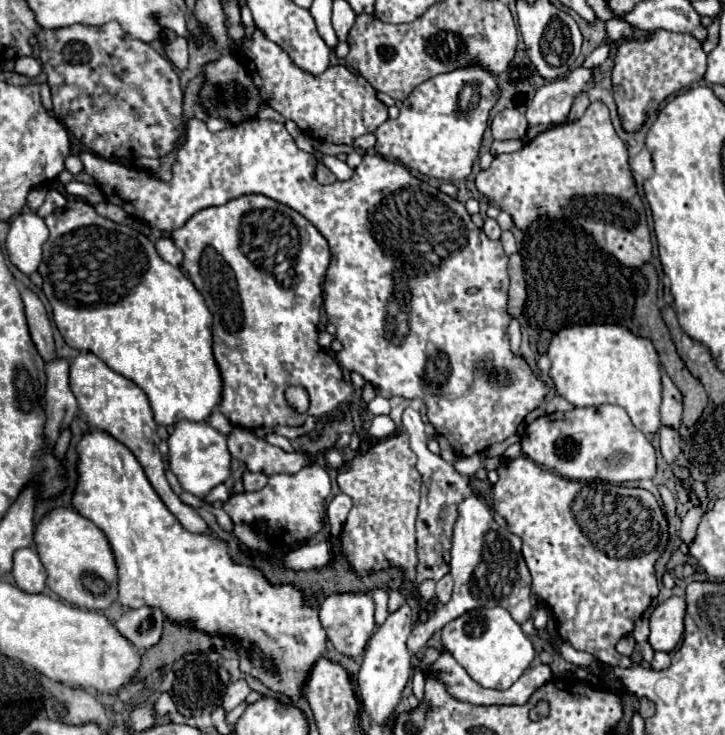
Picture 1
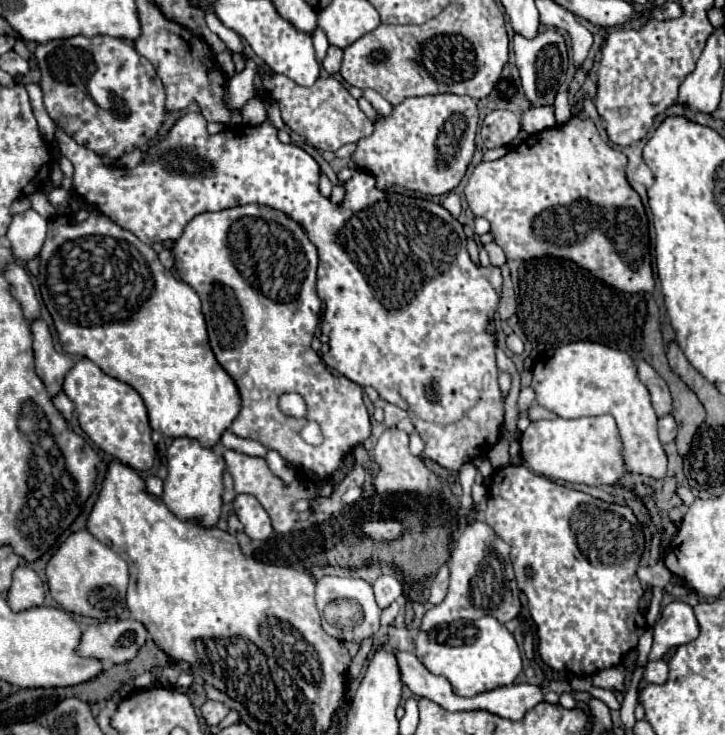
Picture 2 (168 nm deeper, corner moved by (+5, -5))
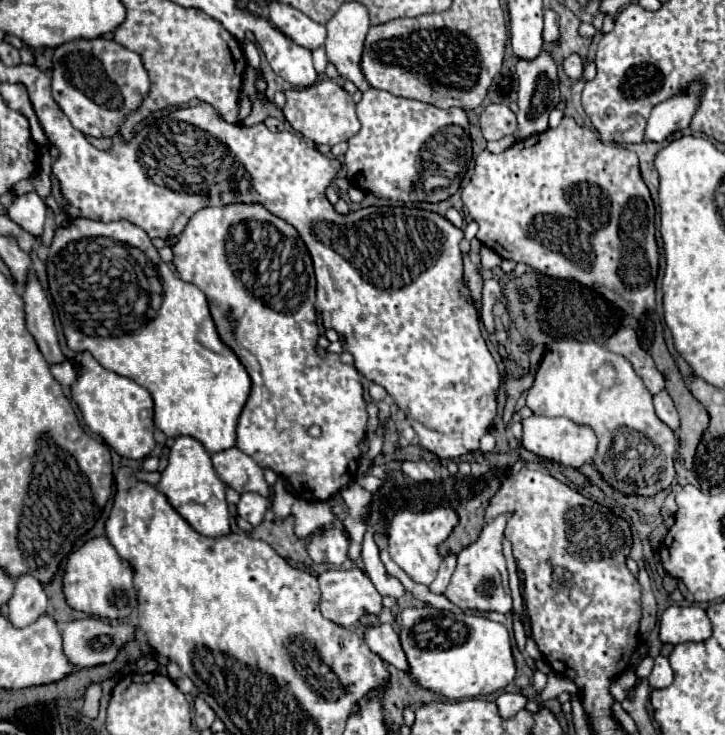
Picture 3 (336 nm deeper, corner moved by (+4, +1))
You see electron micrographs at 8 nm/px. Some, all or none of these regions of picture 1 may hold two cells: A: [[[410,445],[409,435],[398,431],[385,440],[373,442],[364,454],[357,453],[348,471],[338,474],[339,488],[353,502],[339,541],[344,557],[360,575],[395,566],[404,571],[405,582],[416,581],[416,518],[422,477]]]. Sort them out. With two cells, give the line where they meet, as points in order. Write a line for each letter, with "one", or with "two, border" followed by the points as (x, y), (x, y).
A: one

